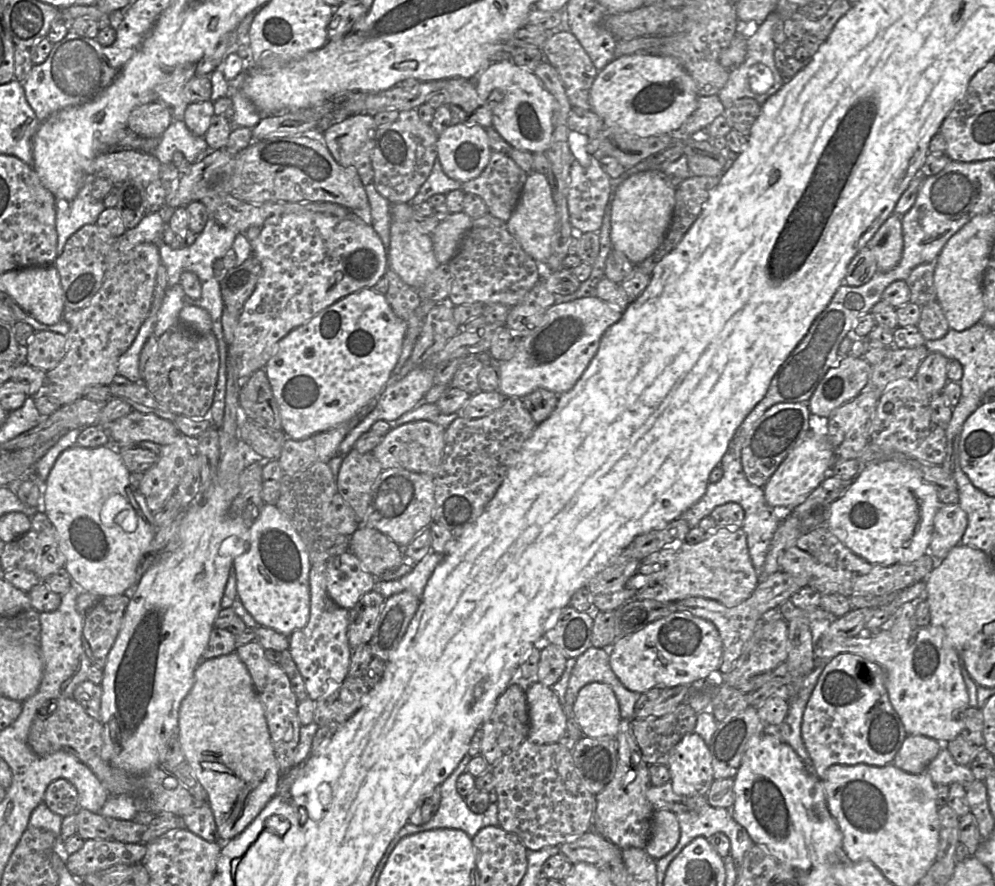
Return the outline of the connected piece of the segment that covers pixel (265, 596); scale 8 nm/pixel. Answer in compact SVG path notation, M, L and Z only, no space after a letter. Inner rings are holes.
M265 503L246 533L239 537L248 541L247 550L233 560L236 572L237 597L259 626L271 628L287 637L306 626L310 617L309 573L311 562L302 538L291 521L276 506Z

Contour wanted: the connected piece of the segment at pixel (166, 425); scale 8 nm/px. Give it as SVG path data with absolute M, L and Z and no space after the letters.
M138 410L118 418L106 425L105 429L120 444L151 441L163 446L173 443L182 435L172 421Z

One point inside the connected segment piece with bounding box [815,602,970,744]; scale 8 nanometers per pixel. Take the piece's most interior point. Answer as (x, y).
(923, 679)

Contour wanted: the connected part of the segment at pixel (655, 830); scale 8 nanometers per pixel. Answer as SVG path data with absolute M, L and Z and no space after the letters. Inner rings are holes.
M661 809L654 813L652 832L646 846L647 853L658 860L671 852L680 839L680 826L675 813Z

